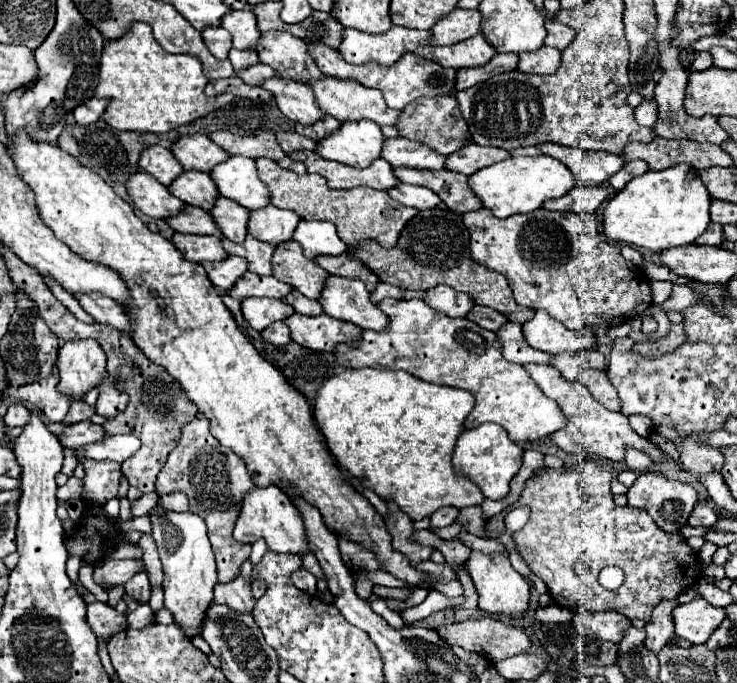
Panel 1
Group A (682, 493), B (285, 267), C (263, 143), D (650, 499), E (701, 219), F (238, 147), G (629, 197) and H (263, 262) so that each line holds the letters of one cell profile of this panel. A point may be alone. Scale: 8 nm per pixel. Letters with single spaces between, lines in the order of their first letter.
A D
B
C F
E G
H

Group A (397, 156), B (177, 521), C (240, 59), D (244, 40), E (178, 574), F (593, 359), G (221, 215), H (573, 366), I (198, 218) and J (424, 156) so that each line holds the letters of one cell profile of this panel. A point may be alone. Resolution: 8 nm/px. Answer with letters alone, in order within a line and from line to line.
A J
B E
C
D
F H
G
I

